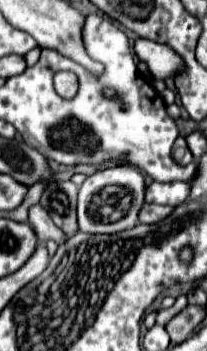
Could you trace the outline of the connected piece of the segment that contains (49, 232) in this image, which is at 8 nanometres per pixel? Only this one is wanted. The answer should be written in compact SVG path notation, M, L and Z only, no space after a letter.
M32 205L28 209L28 223L32 225L32 229L36 231L40 241L48 241L54 239L56 243L64 243L66 235L62 233L62 229L58 229L54 225L54 221L48 217L48 211L42 209L42 205Z

